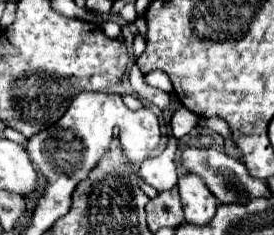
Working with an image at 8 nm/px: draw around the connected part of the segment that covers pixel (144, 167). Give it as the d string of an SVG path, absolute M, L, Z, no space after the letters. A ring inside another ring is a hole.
M169 137L167 149L163 153L155 153L151 155L151 159L145 159L141 163L139 175L145 179L145 183L155 187L157 191L167 191L177 183L179 177L173 163L175 151L177 151L177 139Z

